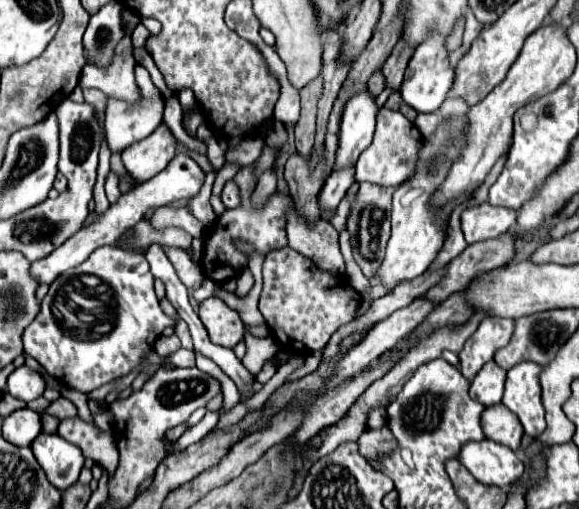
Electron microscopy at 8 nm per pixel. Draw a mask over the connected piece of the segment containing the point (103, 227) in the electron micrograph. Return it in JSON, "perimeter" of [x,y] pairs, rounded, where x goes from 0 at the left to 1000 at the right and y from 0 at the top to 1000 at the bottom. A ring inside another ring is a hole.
{"perimeter":[[[302,303],[302,310],[288,322],[285,334],[278,334],[278,342],[264,346],[257,358],[237,361],[233,373],[223,373],[219,381],[212,381],[202,401],[188,405],[188,413],[181,420],[174,420],[161,440],[154,440],[150,448],[140,448],[133,460],[126,460],[116,475],[109,475],[98,491],[92,491],[85,503],[78,503],[74,511],[64,511],[54,519],[54,546],[64,558],[88,558],[102,538],[109,538],[119,527],[136,523],[140,515],[147,515],[154,507],[154,499],[181,479],[202,479],[202,472],[212,464],[212,456],[219,448],[230,448],[250,420],[250,413],[257,409],[275,409],[285,405],[292,397],[302,393],[316,393],[316,389],[337,389],[347,377],[347,365],[354,358],[354,338],[340,326],[337,314],[330,314],[323,303]]]}

